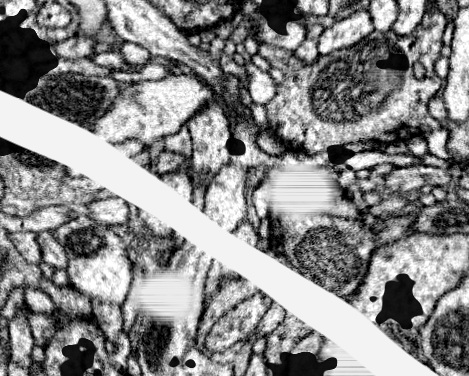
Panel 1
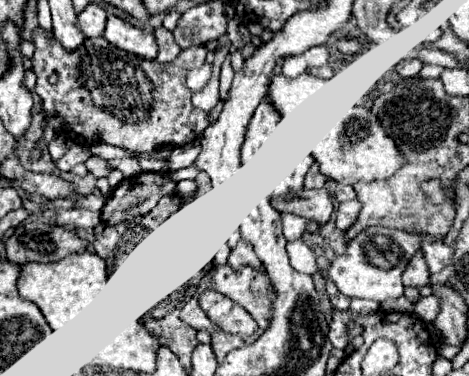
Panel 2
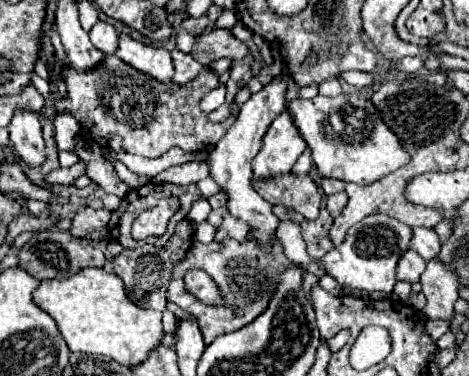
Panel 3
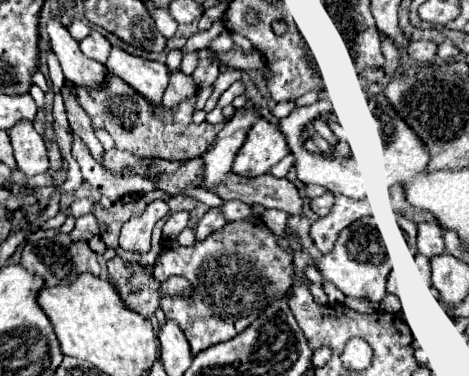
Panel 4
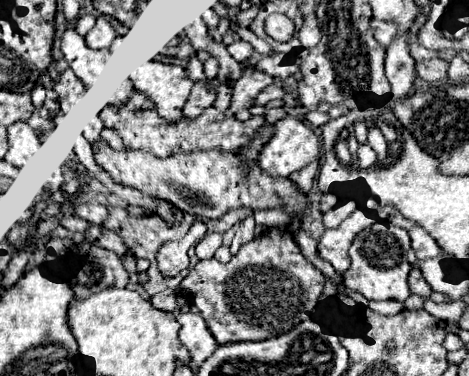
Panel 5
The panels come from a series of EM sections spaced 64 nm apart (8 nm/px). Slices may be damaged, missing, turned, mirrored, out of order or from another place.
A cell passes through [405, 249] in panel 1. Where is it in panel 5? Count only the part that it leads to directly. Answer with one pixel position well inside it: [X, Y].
[116, 333]

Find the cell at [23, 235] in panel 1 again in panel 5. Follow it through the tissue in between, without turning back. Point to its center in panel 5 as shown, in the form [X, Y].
[424, 244]

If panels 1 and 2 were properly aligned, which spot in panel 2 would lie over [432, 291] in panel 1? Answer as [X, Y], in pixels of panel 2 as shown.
[44, 304]

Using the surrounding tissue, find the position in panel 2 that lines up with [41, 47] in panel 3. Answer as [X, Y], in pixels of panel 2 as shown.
[33, 38]

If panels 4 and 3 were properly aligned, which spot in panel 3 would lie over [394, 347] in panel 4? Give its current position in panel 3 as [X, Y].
[412, 335]

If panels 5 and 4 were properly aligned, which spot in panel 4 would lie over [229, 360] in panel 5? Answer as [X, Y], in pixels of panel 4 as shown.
[203, 366]

